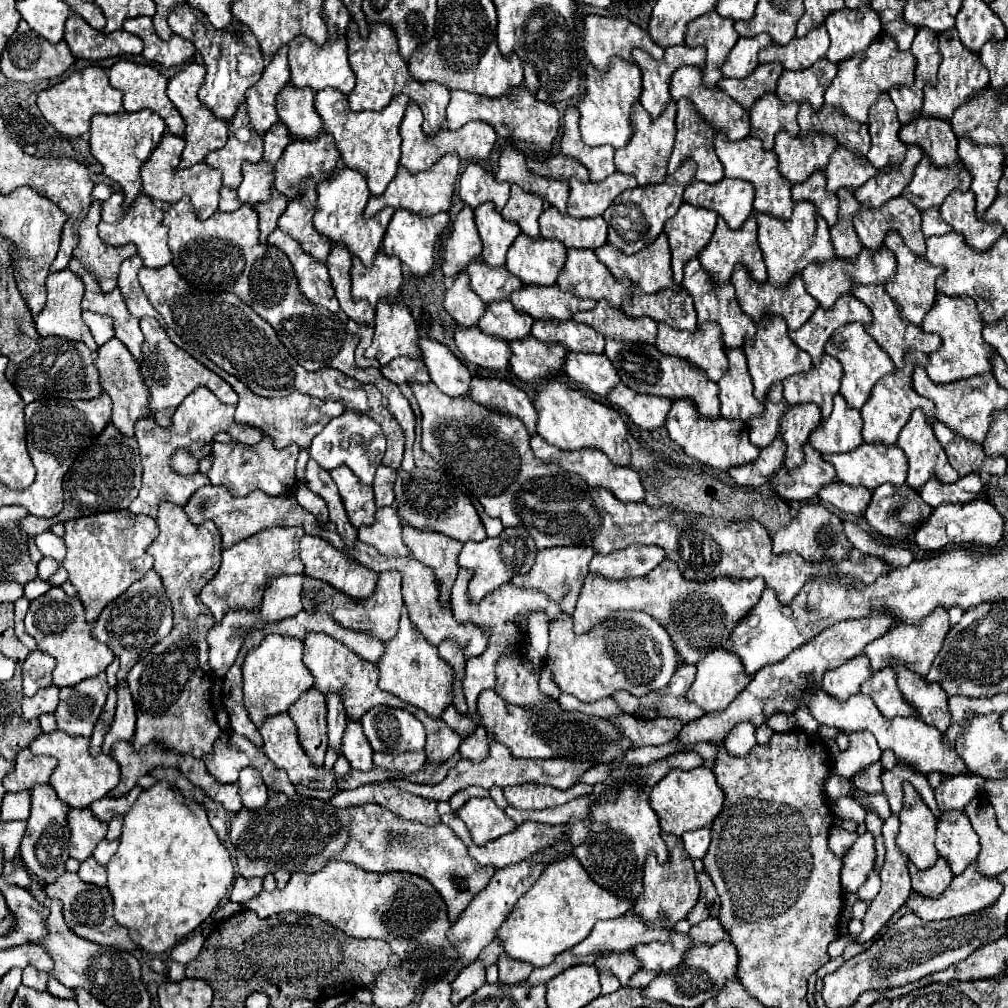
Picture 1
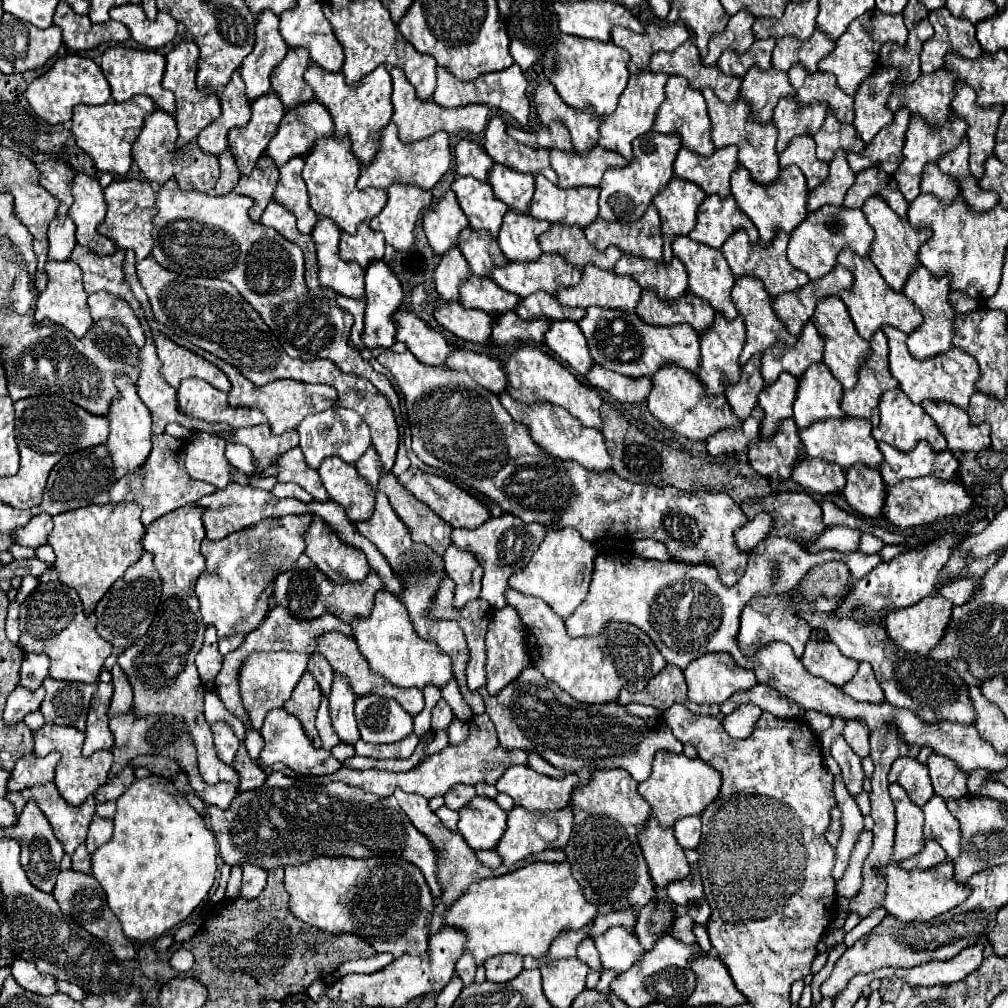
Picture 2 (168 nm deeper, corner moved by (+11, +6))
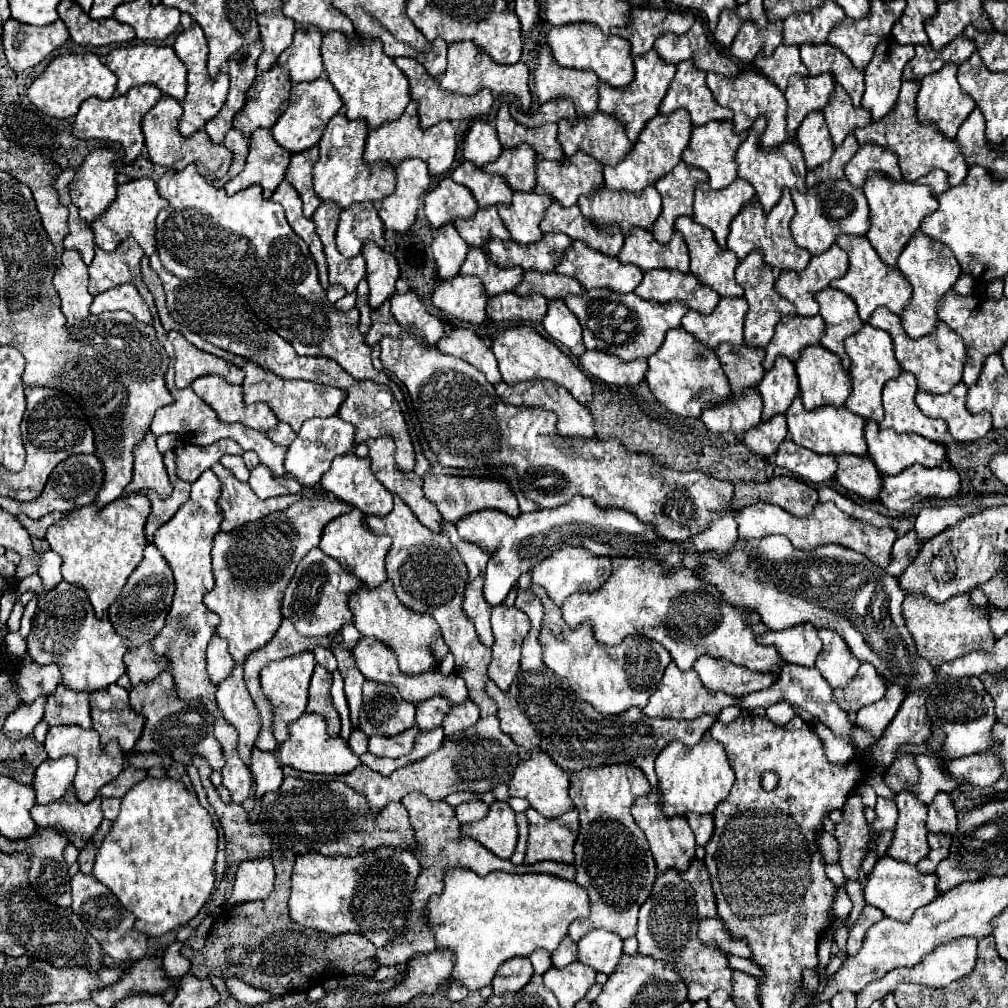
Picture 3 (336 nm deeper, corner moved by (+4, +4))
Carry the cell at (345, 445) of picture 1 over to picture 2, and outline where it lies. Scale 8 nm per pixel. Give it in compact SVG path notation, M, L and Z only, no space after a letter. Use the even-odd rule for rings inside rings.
M334 406L320 414L304 418L302 424L298 426L298 434L300 434L298 446L304 452L306 464L312 468L320 468L322 460L328 456L338 456L348 464L356 464L364 456L364 452L372 446L370 428L364 422L364 418L360 414L356 414L354 410L348 410L342 406Z

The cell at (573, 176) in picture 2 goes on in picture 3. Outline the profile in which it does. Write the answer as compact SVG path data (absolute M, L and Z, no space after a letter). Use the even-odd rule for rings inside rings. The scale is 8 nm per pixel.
M601 110L593 112L587 118L575 118L575 120L561 120L559 122L559 140L563 146L565 156L575 154L577 150L587 150L587 154L593 154L597 160L601 160L603 166L615 166L615 162L621 162L631 152L631 142L625 134L625 126L611 114L605 114Z

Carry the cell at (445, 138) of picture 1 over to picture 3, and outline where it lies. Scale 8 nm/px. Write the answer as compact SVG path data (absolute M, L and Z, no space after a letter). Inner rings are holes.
M395 58L395 64L399 66L399 70L409 78L409 86L411 86L411 98L419 102L419 120L421 120L421 128L429 128L435 126L441 120L463 120L463 118L483 118L489 114L491 104L493 104L493 96L489 90L479 90L471 96L461 96L455 92L447 92L439 86L439 80L433 78L431 74L427 74L425 66L419 64L415 58Z

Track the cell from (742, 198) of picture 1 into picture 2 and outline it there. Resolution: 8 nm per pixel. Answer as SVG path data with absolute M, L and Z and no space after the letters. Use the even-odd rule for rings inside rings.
M682 146L674 162L674 174L682 180L694 182L708 196L716 194L724 200L730 194L730 176L736 166L736 148L720 148L710 158L704 158L694 156Z

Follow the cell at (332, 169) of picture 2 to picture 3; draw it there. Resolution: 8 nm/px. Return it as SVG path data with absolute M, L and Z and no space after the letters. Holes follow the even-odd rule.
M345 114L333 116L319 140L319 160L313 170L313 182L315 182L315 192L321 200L333 200L341 208L347 208L355 202L365 202L365 200L383 200L391 190L395 190L395 168L387 166L387 162L375 162L369 166L363 158L365 150L365 140L367 140L367 122L365 120L349 120Z

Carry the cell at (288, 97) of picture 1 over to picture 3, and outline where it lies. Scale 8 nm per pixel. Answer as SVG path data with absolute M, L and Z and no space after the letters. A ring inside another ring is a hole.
M315 26L297 28L293 44L281 52L279 64L287 64L293 82L319 78L325 70L321 60L321 30L315 30Z

